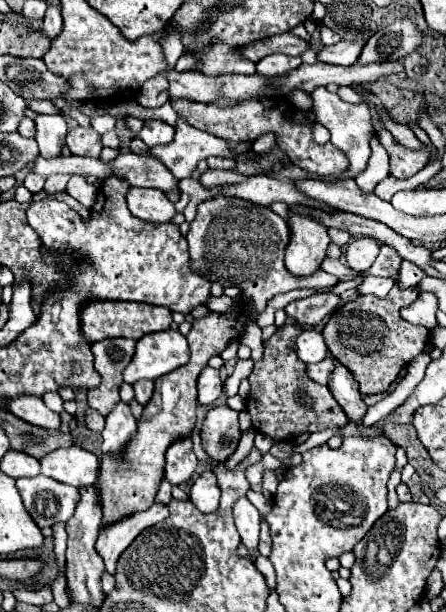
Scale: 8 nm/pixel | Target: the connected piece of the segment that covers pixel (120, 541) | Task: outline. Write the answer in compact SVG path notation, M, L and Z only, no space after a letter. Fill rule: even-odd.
M153 503L147 511L139 511L133 515L127 515L121 521L109 523L99 531L97 537L97 553L103 557L105 561L105 569L109 573L115 573L115 563L119 559L119 555L131 545L131 541L147 527L163 521L169 517L169 509L167 505L161 503Z

